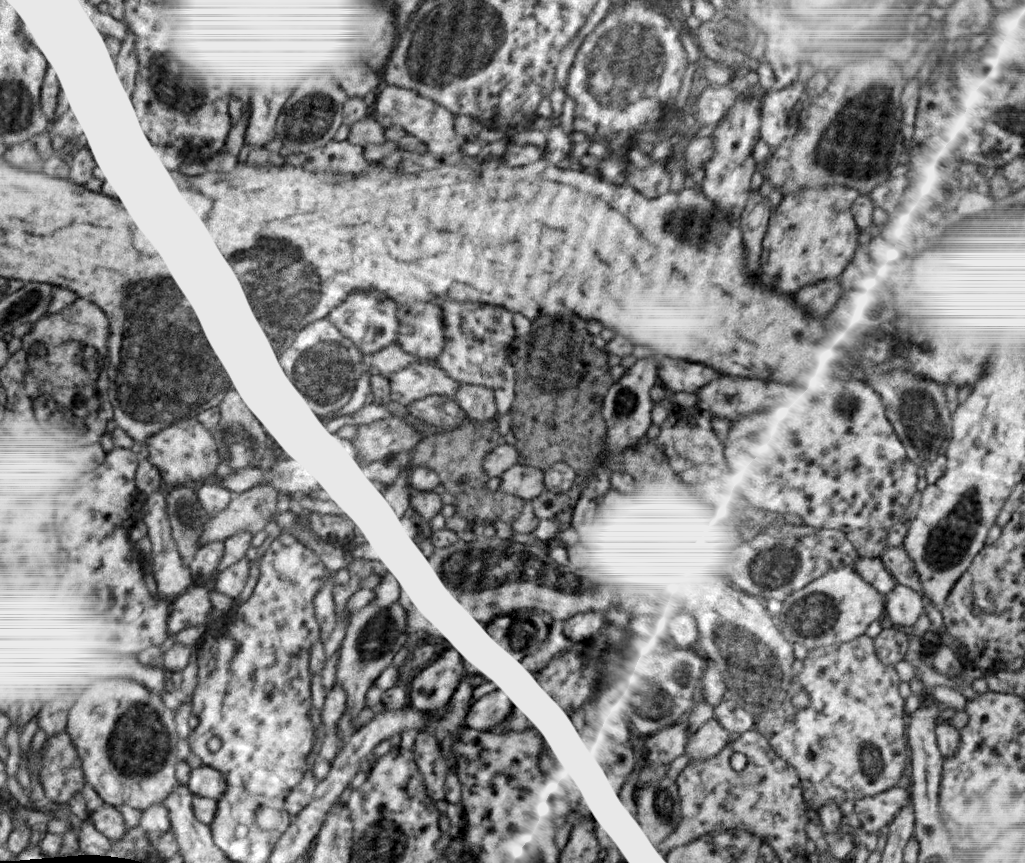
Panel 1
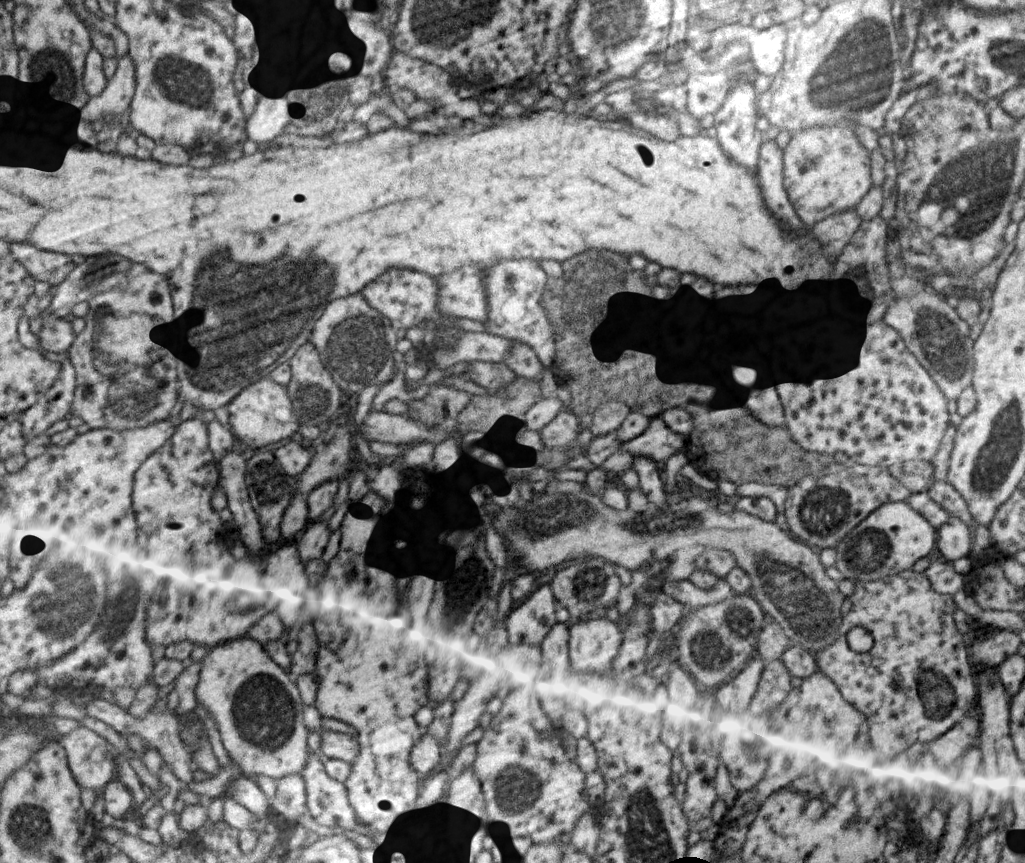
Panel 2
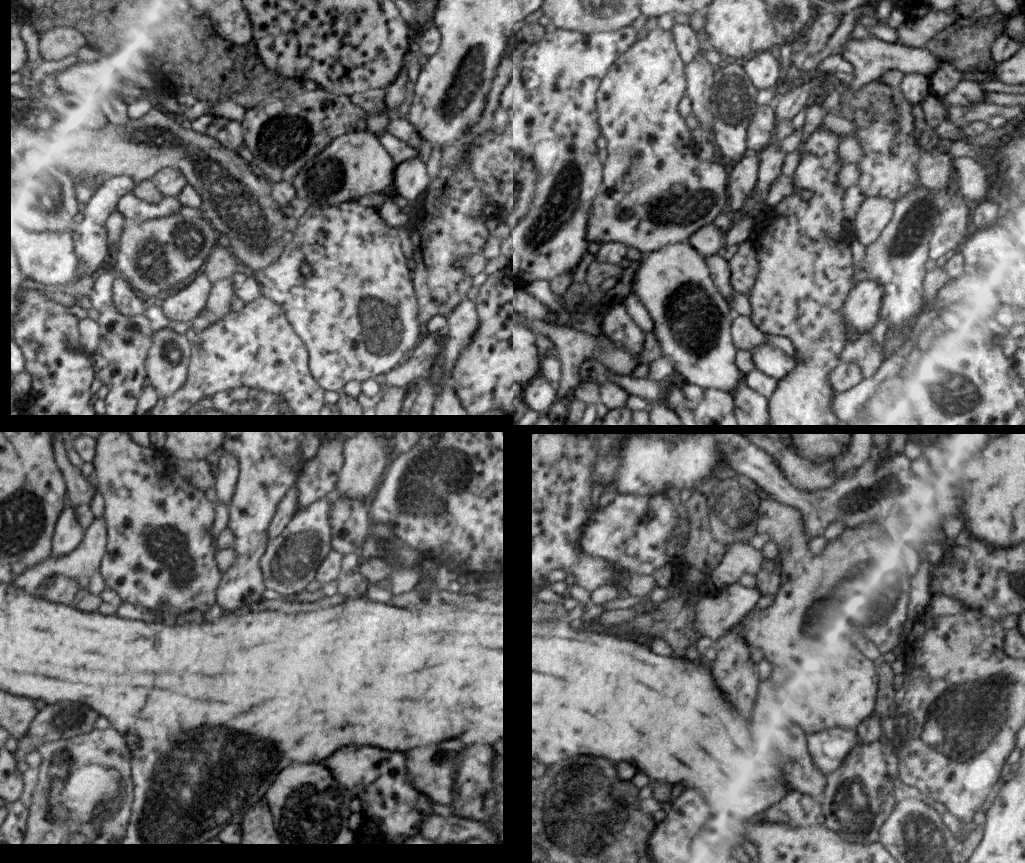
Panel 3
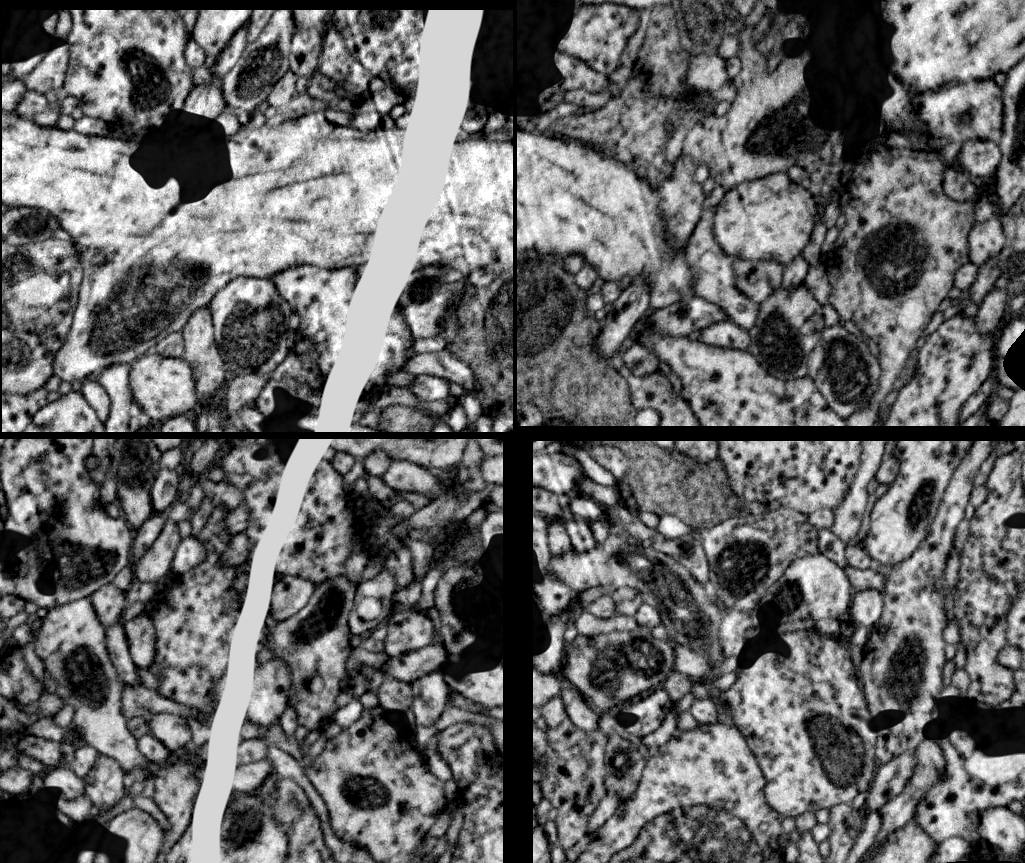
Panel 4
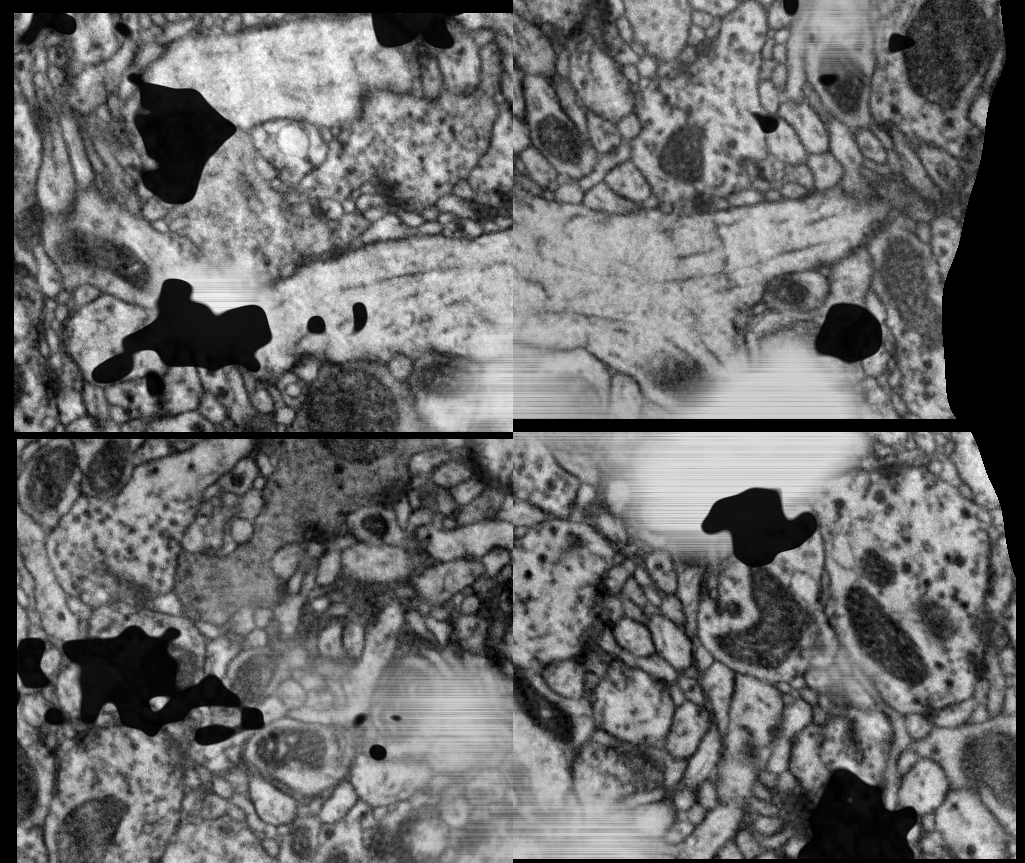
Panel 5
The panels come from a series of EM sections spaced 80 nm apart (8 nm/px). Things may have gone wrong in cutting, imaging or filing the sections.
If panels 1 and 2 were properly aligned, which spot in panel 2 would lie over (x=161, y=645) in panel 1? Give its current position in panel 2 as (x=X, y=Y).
(x=273, y=609)

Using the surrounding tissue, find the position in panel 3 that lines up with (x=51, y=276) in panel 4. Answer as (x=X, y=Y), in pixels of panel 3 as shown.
(x=103, y=766)

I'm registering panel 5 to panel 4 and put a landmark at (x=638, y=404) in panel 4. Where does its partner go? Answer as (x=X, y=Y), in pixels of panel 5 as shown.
(x=248, y=517)

